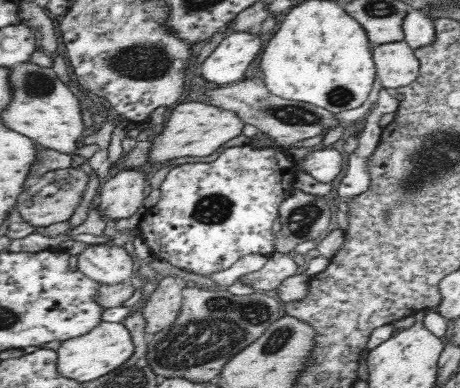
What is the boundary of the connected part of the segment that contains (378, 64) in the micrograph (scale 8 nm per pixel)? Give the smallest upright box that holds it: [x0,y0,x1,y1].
[372,39,420,89]

